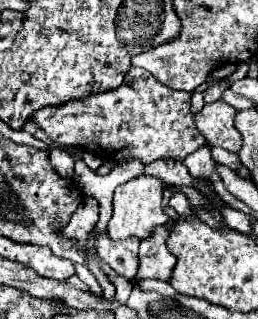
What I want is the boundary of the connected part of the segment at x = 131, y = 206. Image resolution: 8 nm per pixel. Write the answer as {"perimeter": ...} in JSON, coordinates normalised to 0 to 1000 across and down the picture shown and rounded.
{"perimeter":[[[531,552],[516,564],[500,564],[492,577],[461,583],[446,596],[446,621],[438,621],[438,677],[415,702],[415,734],[430,752],[484,752],[484,746],[531,746],[539,759],[578,746],[601,721],[601,708],[640,708],[655,677],[632,665],[624,627],[632,627],[632,571],[616,558],[593,552]]]}

